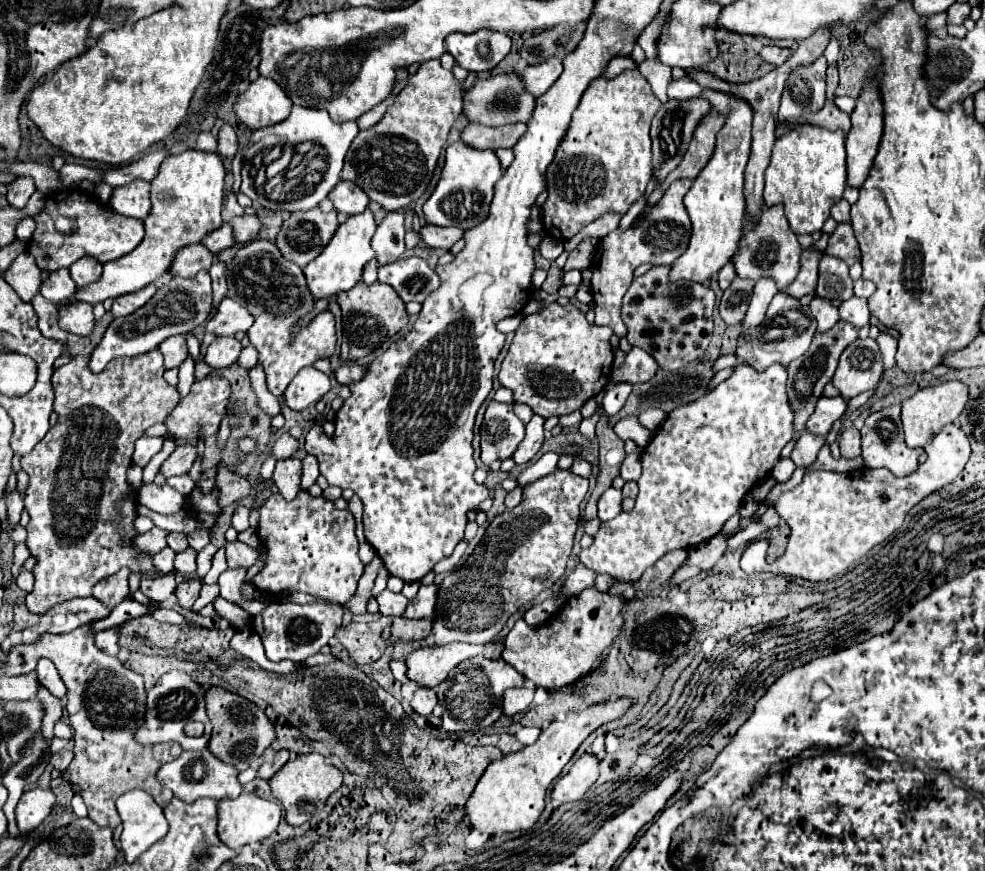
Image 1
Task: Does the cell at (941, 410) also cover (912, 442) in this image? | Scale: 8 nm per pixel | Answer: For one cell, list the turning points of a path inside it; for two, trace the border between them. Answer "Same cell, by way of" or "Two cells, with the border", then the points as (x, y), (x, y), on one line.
Same cell, by way of (920, 420)

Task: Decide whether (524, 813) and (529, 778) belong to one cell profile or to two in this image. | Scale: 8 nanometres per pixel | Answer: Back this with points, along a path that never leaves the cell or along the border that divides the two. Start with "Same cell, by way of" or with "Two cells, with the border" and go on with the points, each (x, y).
Same cell, by way of (522, 796)

